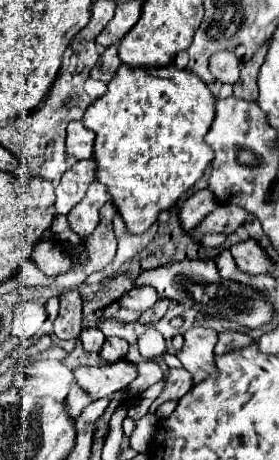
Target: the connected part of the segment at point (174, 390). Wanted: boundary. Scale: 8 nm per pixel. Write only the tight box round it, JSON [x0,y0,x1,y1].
[150,369,192,413]

